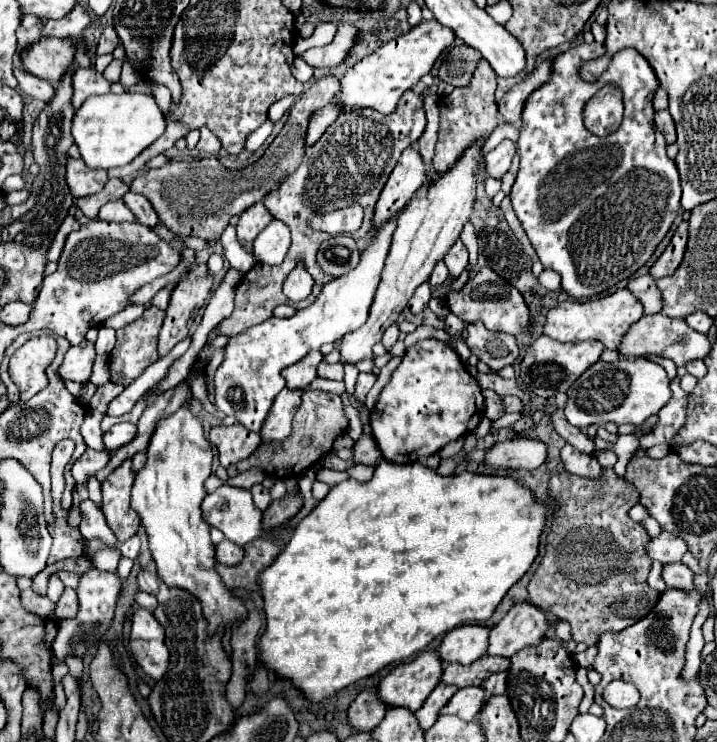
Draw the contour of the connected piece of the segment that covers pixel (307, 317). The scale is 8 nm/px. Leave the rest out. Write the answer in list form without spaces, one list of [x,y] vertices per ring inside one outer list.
[[[387,220],[379,230],[375,230],[373,240],[361,252],[357,268],[331,280],[323,286],[317,300],[297,310],[291,318],[269,318],[265,324],[257,324],[227,342],[225,358],[215,372],[215,406],[227,416],[233,416],[251,432],[261,432],[261,426],[273,406],[275,396],[285,388],[281,370],[289,364],[301,360],[309,350],[321,348],[323,344],[333,344],[345,334],[359,330],[367,322],[369,306],[373,302],[375,290],[381,280],[381,270],[393,240],[397,220]]]

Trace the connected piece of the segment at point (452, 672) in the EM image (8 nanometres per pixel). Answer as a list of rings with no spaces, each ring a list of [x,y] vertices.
[[[485,654],[483,658],[475,660],[473,664],[457,664],[457,662],[451,662],[445,666],[443,670],[443,682],[445,684],[455,684],[459,688],[465,688],[465,686],[479,686],[485,678],[489,678],[491,674],[497,674],[497,672],[503,672],[509,668],[509,658],[503,658],[503,656],[489,656]]]

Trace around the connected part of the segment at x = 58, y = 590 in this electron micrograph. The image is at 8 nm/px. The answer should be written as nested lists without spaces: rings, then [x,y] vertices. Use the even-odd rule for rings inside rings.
[[[51,574],[51,578],[49,578],[49,590],[47,590],[47,598],[49,600],[53,600],[53,602],[57,602],[59,598],[61,598],[61,594],[63,594],[63,582],[61,582],[61,578],[57,576],[57,574]]]

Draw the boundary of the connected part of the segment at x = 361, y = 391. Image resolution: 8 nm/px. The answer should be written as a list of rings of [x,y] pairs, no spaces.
[[[359,372],[359,378],[357,378],[357,384],[355,384],[355,396],[357,396],[357,400],[363,404],[363,400],[365,400],[365,396],[367,396],[367,392],[373,388],[373,384],[375,384],[375,380],[377,380],[377,376],[373,374],[373,372]]]

